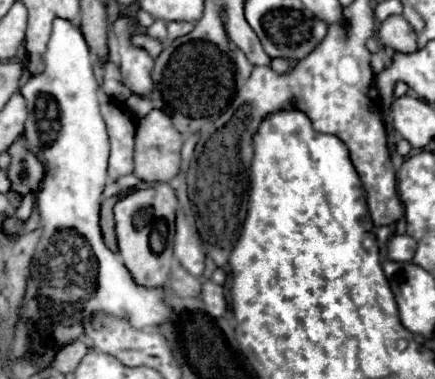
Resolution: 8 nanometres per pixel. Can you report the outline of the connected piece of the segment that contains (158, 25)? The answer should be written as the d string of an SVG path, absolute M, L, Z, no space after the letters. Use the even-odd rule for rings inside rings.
M157 19L151 27L147 27L145 33L147 33L149 37L155 37L155 39L159 39L159 41L165 41L165 39L167 39L167 27L165 27L165 21Z

